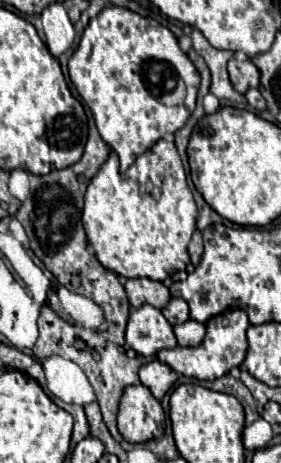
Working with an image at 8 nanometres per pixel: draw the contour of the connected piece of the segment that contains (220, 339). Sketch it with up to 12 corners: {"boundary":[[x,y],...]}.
{"boundary":[[246,312],[230,324],[206,322],[198,348],[160,350],[174,372],[216,380],[240,366],[248,342]]}

